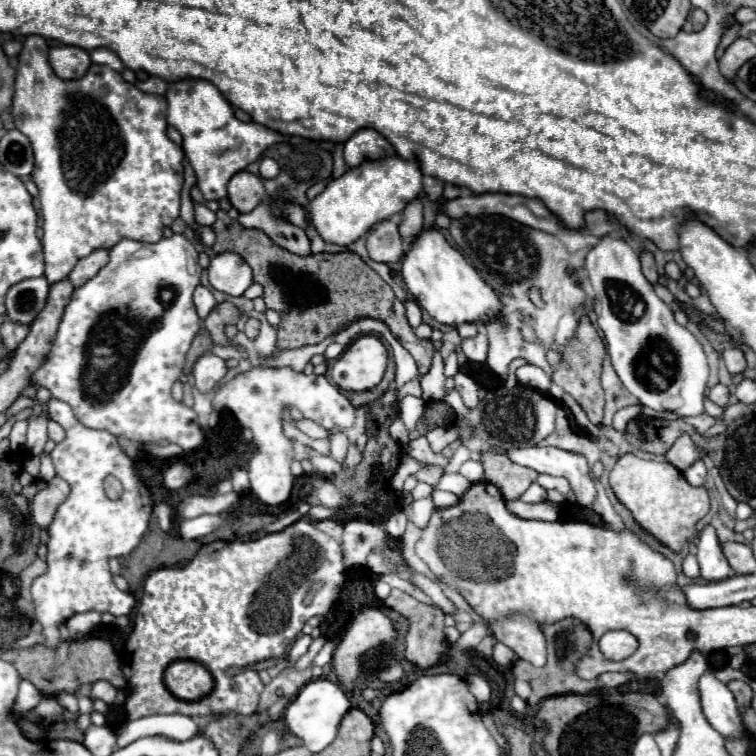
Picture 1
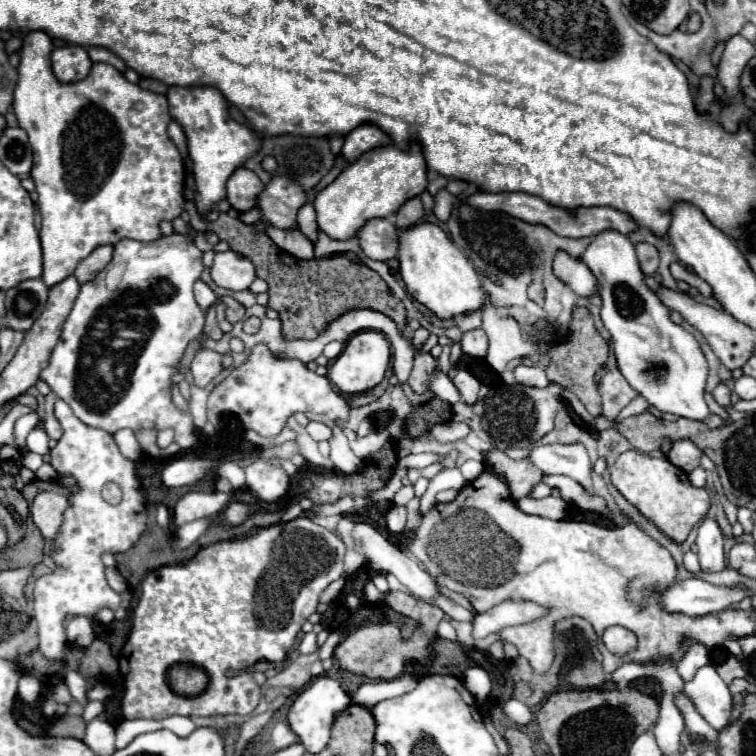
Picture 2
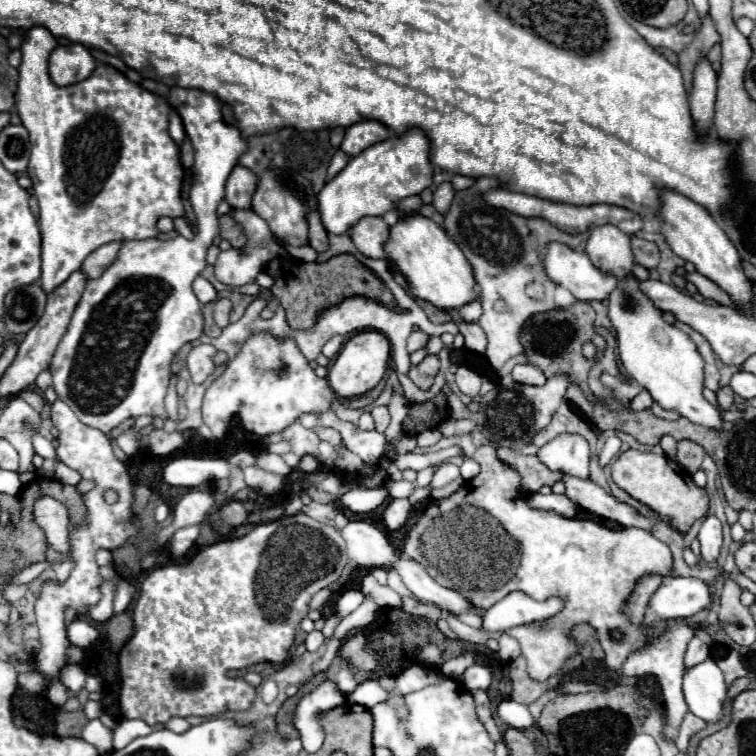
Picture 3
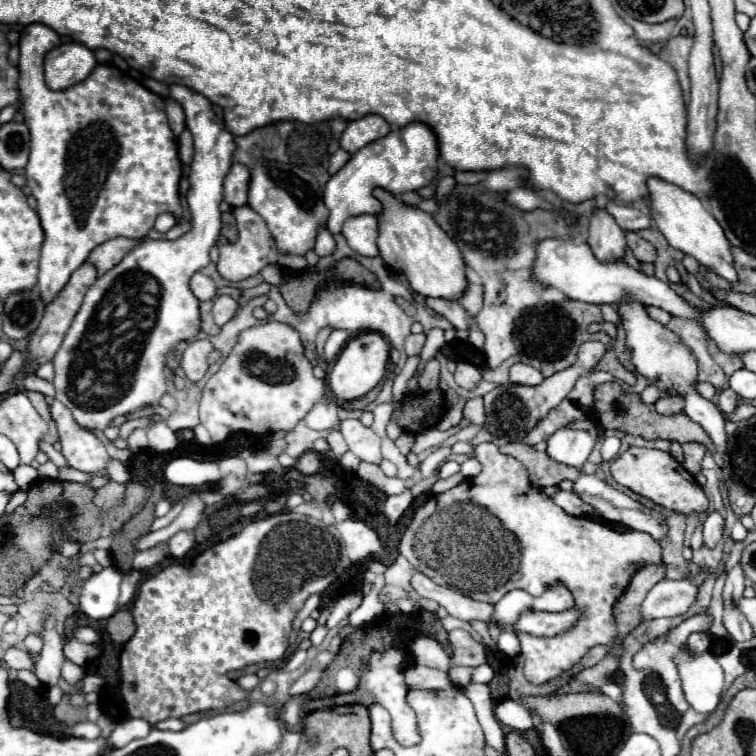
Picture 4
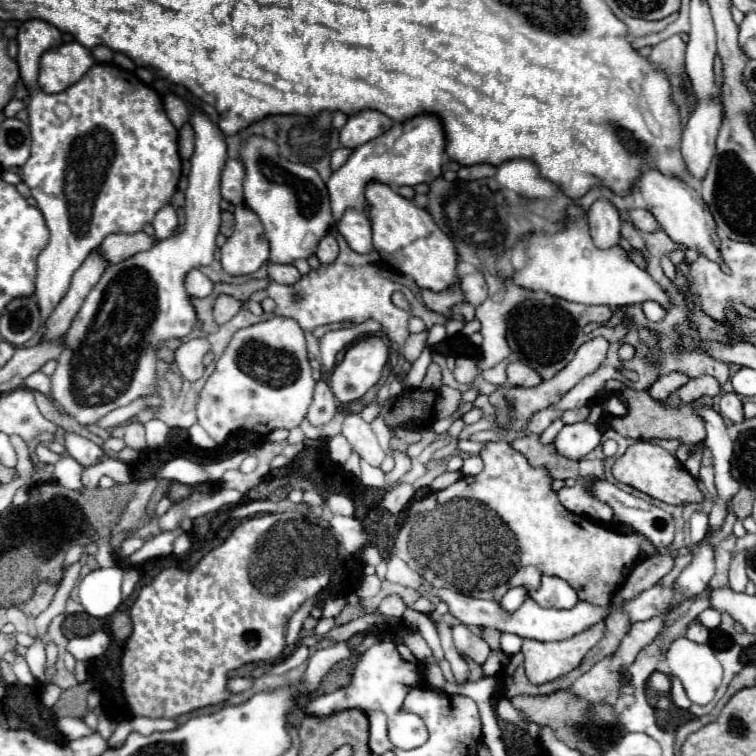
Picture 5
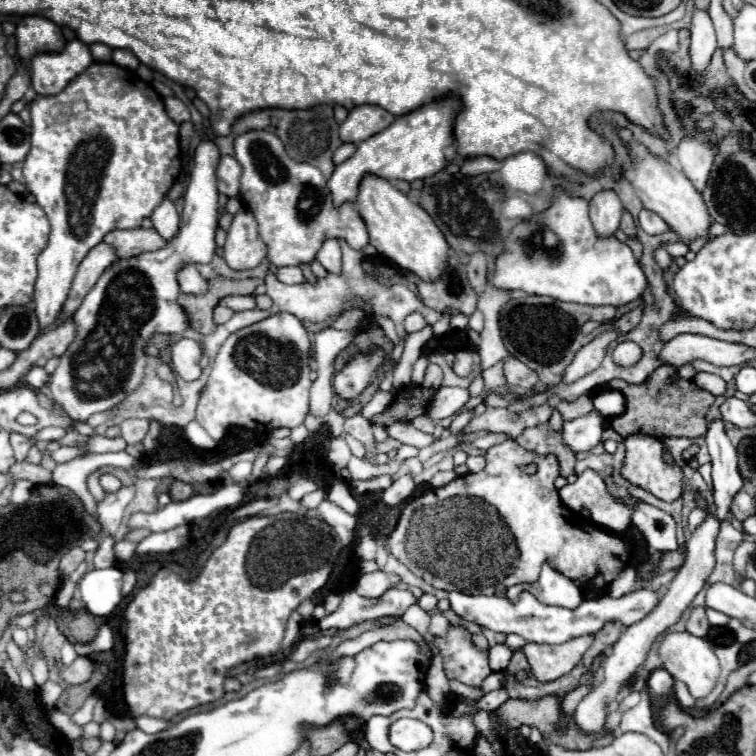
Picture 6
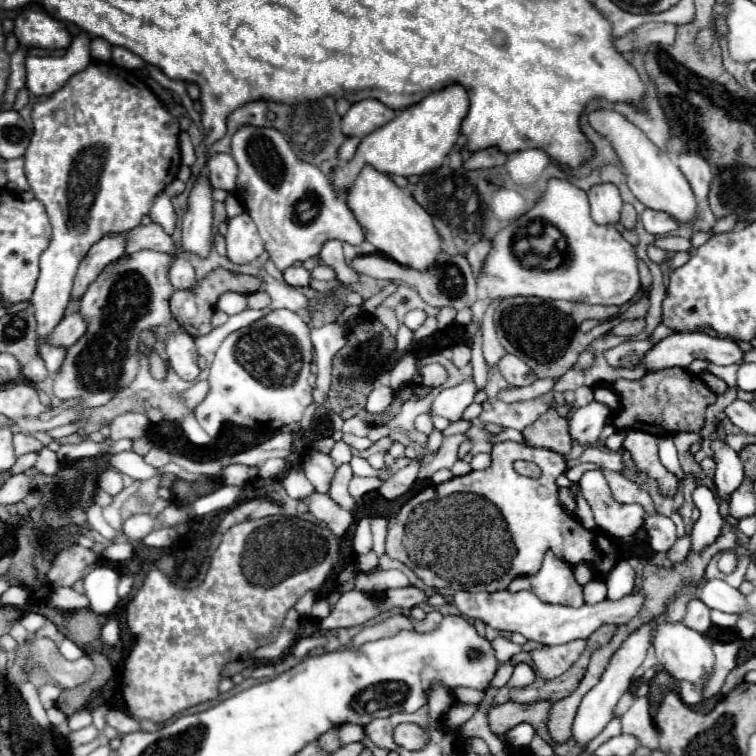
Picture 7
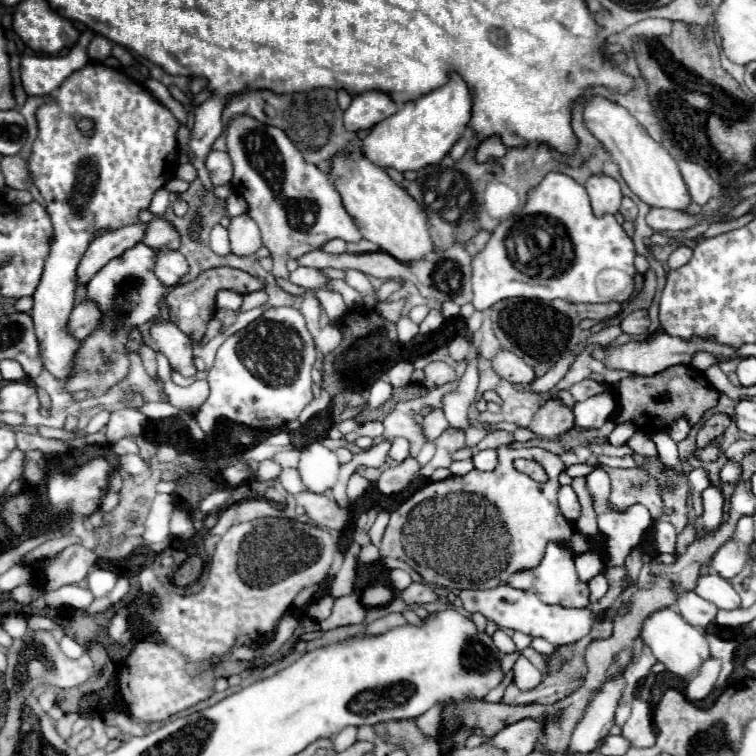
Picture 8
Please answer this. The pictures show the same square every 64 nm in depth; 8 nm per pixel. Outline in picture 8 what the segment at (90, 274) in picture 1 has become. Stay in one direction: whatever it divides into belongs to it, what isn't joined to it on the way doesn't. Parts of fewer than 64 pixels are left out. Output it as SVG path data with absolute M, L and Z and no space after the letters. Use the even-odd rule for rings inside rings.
M154 218L148 224L148 230L142 242L150 248L180 248L180 234L172 222L164 218Z

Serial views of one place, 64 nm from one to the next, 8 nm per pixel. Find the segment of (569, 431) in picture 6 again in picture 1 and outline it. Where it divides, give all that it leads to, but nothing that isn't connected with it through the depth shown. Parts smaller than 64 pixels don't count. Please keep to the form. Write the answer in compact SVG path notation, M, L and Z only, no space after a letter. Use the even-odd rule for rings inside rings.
M532 446L532 448L520 448L508 452L510 460L516 464L524 464L536 472L550 474L550 476L562 476L570 480L576 500L580 506L590 506L596 496L596 486L590 476L588 462L582 454L568 452L554 446Z

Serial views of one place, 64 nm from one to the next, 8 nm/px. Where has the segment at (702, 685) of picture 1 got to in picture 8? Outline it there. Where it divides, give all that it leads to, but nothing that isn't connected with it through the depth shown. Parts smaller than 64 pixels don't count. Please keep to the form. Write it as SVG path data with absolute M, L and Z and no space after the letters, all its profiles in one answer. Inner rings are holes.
M662 608L662 610L652 612L642 622L640 638L652 650L652 654L658 658L658 662L662 662L666 666L666 670L670 670L682 678L688 678L690 674L698 672L700 664L706 658L710 658L710 648L708 648L708 642L706 642L702 630L688 624L674 608Z

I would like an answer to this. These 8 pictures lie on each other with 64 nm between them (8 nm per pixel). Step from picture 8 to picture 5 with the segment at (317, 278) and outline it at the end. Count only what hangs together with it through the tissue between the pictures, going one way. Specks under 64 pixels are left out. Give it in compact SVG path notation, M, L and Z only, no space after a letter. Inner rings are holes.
M268 264L268 276L278 284L296 284L302 278L296 266L282 266L282 264Z

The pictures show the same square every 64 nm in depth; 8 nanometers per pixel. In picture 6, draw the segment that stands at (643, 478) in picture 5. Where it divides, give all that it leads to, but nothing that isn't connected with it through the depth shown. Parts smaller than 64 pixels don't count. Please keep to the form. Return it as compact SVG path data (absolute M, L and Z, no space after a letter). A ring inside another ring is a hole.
M632 434L632 436L624 438L624 446L626 446L626 460L624 460L622 476L628 482L652 492L654 496L658 496L660 500L666 500L666 502L674 502L682 496L682 492L684 492L682 470L678 464L666 464L662 460L662 442L658 438L648 436L648 434Z

